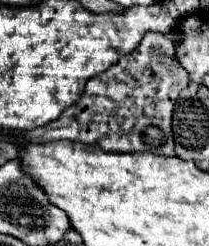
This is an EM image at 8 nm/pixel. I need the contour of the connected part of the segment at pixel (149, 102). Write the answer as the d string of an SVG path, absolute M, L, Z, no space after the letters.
M145 34L137 50L123 56L103 74L93 76L83 90L83 98L71 104L57 120L23 134L27 134L31 142L97 142L109 152L153 150L153 154L173 156L171 114L179 92L187 86L189 74L177 62L173 42L165 34Z

